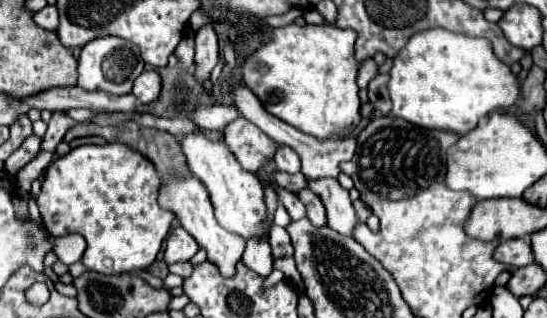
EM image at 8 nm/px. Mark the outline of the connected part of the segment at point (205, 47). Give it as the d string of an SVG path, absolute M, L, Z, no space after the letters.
M200 27L196 33L194 55L194 79L204 83L210 79L210 71L218 63L218 37L212 27Z

